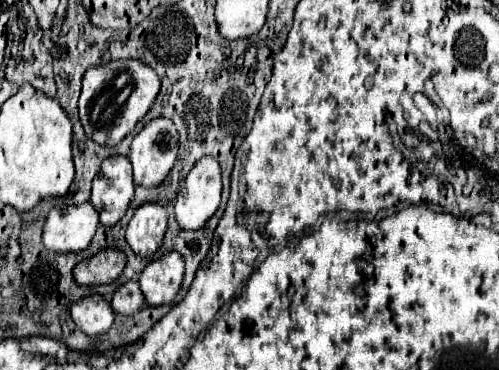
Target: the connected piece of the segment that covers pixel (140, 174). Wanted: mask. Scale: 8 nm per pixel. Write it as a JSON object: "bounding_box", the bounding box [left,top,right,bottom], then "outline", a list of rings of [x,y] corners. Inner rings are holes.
{"bounding_box":[129,118,179,188],"outline":[[[153,118],[133,138],[129,160],[137,186],[155,188],[171,172],[179,150],[179,134],[169,118]]]}

